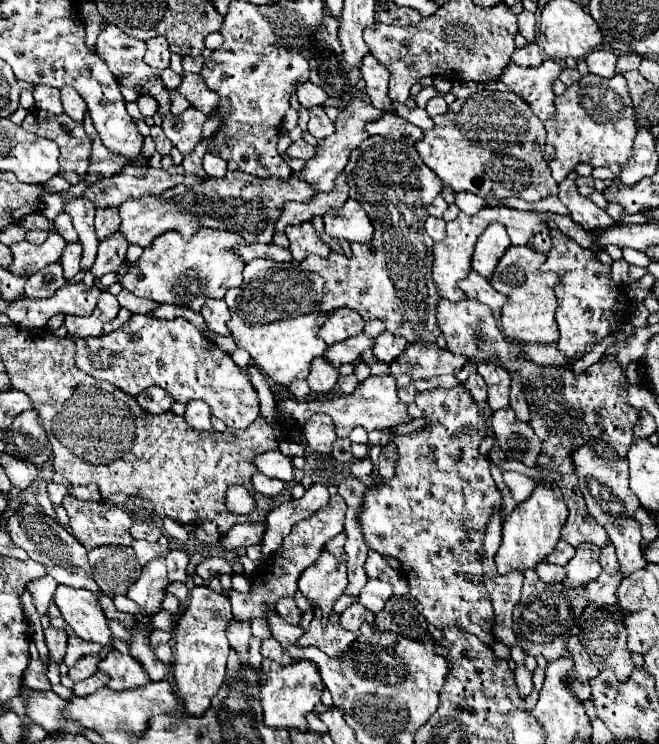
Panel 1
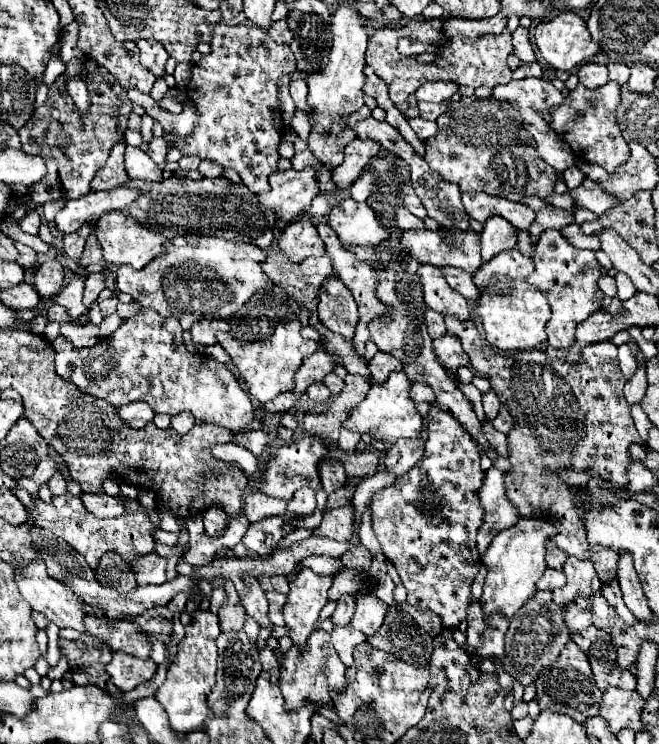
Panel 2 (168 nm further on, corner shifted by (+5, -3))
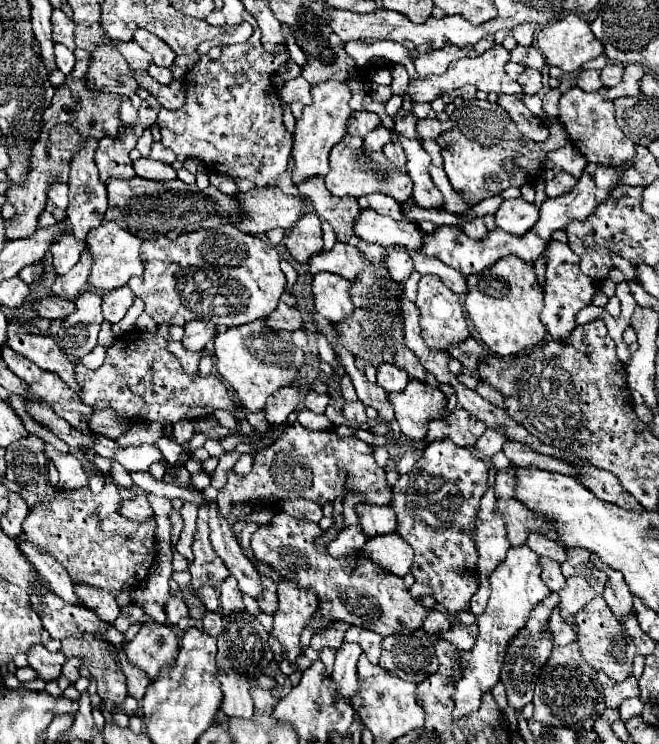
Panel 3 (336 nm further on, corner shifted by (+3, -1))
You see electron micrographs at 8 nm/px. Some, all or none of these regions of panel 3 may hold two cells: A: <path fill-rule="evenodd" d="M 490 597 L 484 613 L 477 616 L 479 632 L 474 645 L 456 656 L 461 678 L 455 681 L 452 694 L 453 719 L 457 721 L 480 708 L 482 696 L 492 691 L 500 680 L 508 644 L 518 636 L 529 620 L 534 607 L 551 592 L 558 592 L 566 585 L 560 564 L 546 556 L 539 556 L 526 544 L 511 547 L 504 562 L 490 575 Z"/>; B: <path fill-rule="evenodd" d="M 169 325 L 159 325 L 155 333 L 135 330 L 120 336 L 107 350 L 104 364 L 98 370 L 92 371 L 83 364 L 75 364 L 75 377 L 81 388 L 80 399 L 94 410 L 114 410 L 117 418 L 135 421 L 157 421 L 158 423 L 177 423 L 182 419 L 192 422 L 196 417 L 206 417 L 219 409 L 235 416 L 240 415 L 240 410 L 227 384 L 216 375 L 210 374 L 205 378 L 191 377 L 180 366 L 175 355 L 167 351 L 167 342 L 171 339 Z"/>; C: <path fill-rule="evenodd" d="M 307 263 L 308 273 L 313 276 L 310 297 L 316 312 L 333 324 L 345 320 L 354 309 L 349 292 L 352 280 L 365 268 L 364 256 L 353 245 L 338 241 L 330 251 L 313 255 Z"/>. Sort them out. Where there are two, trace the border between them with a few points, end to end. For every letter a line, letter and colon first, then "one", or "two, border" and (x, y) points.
A: two, border (539, 556), (540, 578), (550, 592)
B: one
C: two, border (313, 276), (317, 272), (329, 271), (344, 276), (350, 282)

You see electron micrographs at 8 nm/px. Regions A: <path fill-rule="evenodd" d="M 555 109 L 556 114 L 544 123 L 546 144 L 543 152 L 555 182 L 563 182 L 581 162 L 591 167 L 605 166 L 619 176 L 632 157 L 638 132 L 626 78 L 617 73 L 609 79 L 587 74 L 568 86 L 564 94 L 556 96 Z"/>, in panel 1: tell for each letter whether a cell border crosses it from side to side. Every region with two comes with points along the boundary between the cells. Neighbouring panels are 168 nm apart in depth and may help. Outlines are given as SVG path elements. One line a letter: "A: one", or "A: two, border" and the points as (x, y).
A: one

